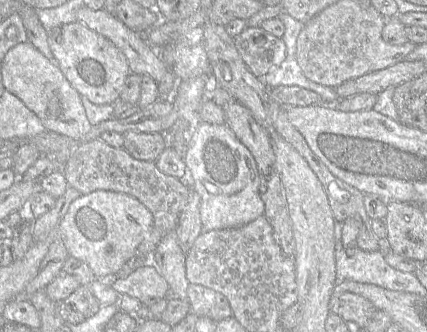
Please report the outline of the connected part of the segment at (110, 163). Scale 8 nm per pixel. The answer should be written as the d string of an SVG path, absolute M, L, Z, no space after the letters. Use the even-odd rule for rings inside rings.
M101 139L78 143L69 153L62 172L67 185L82 195L97 190L125 193L143 204L153 215L154 227L162 236L176 230L179 216L185 207L190 186L185 179L163 174L154 162L133 158L124 148L114 148Z

